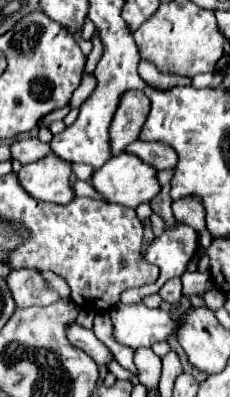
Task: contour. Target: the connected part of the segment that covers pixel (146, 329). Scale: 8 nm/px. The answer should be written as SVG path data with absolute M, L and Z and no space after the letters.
M118 303L114 309L110 309L110 319L114 325L112 337L120 345L132 349L166 341L166 337L178 329L178 319L172 319L172 315L162 309L150 309L144 303Z

